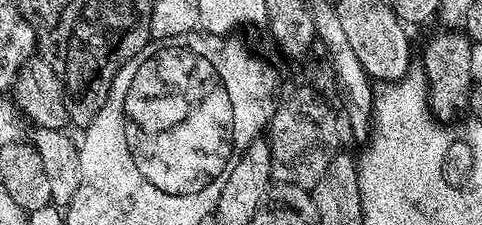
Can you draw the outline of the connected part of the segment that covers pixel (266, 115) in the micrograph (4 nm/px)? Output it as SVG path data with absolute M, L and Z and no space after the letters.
M197 29L182 35L186 53L190 55L190 45L196 45L206 53L206 77L204 85L198 89L194 95L194 83L192 83L192 73L190 73L190 59L188 59L188 73L186 75L186 85L182 87L182 95L186 101L186 109L190 117L196 117L196 107L202 103L206 97L214 95L216 87L224 87L228 97L232 99L232 117L234 117L234 141L232 141L233 165L230 165L230 173L234 170L234 165L238 165L240 158L252 142L261 138L262 132L272 122L272 114L276 112L278 94L276 95L276 71L268 63L263 63L256 55L244 51L244 47L234 37L225 37L220 33L205 33Z

